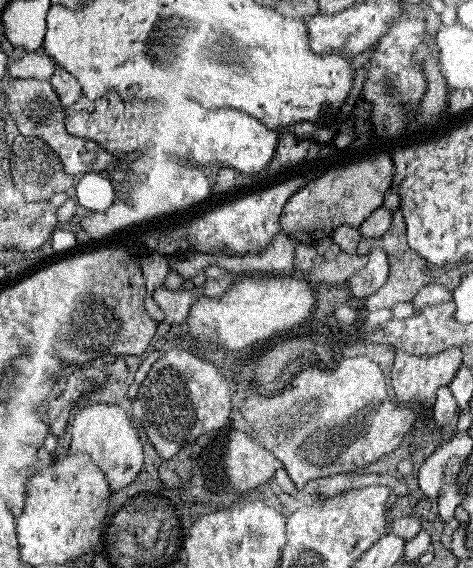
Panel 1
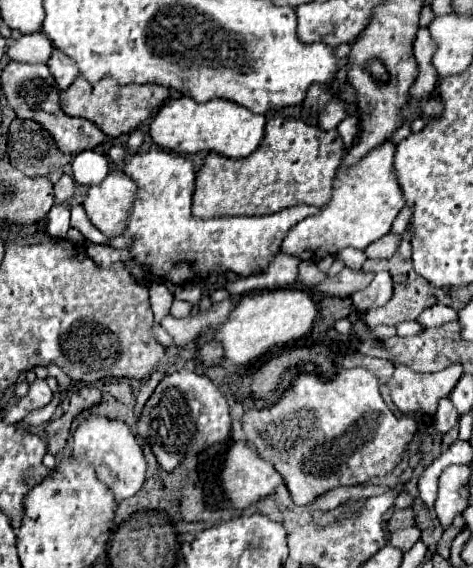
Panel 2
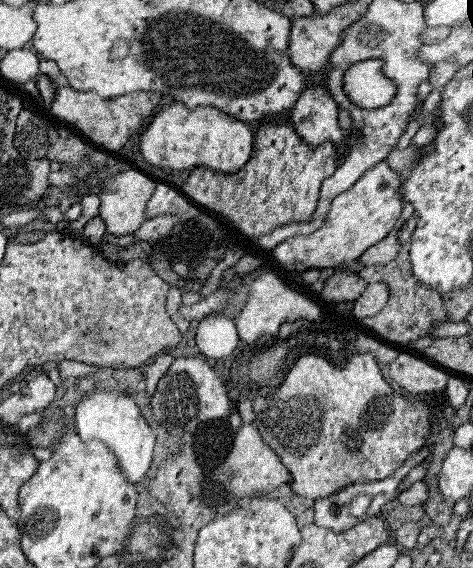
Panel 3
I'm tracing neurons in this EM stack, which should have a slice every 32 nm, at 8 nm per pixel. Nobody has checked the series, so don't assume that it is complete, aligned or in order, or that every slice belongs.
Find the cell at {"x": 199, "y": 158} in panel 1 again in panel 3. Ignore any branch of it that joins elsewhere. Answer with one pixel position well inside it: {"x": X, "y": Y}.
{"x": 176, "y": 139}

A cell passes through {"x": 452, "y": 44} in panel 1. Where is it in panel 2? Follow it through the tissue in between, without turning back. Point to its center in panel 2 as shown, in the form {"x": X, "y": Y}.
{"x": 458, "y": 37}

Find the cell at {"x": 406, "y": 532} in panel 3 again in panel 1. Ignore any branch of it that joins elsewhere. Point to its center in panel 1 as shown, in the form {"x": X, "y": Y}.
{"x": 407, "y": 528}

